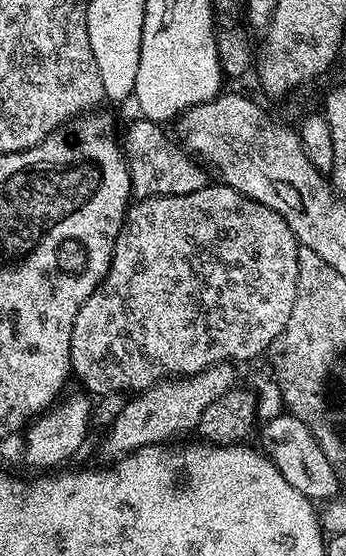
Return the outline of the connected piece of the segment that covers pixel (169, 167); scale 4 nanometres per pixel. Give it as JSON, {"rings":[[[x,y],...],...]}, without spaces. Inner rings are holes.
{"rings":[[[136,117],[122,135],[123,151],[129,165],[131,194],[137,199],[148,199],[152,196],[186,196],[205,190],[209,174],[196,162],[181,144],[170,141],[159,124],[150,119]]]}

